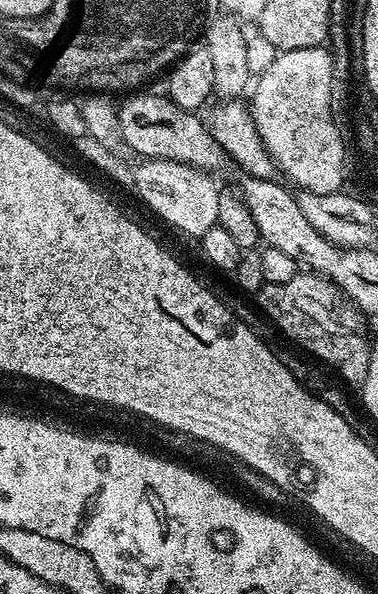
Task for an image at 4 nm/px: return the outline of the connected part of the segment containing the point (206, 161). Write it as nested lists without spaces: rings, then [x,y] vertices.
[[[133,93],[128,96],[129,99],[126,101],[125,104],[117,107],[117,115],[118,115],[118,123],[119,123],[119,129],[122,131],[122,141],[125,142],[126,148],[130,152],[132,150],[135,154],[139,155],[138,157],[144,157],[146,160],[148,159],[174,159],[176,162],[186,163],[189,166],[197,167],[200,170],[203,170],[208,173],[217,173],[217,170],[221,167],[221,159],[223,160],[223,152],[219,144],[216,143],[215,140],[213,140],[212,134],[210,133],[210,130],[205,127],[203,124],[200,123],[199,120],[196,118],[198,117],[194,112],[191,111],[185,111],[181,107],[176,107],[174,103],[170,101],[168,97],[166,97],[164,94],[161,95],[137,95],[141,93]]]

